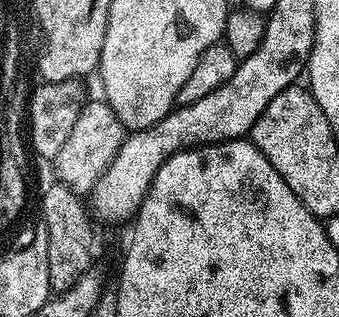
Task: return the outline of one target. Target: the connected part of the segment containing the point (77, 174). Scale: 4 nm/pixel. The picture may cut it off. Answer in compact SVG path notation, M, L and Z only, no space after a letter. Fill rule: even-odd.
M88 101L83 104L65 145L61 145L61 153L57 153L53 160L54 178L76 193L90 192L96 180L113 161L117 149L121 149L125 138L125 128L117 113L113 113L113 109L105 101L98 102Z

